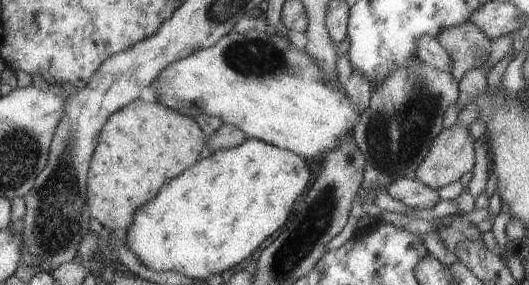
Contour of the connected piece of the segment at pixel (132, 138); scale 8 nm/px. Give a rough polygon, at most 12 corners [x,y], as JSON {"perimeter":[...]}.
{"perimeter":[[142,99],[114,112],[87,175],[89,212],[131,228],[197,163],[194,118]]}

